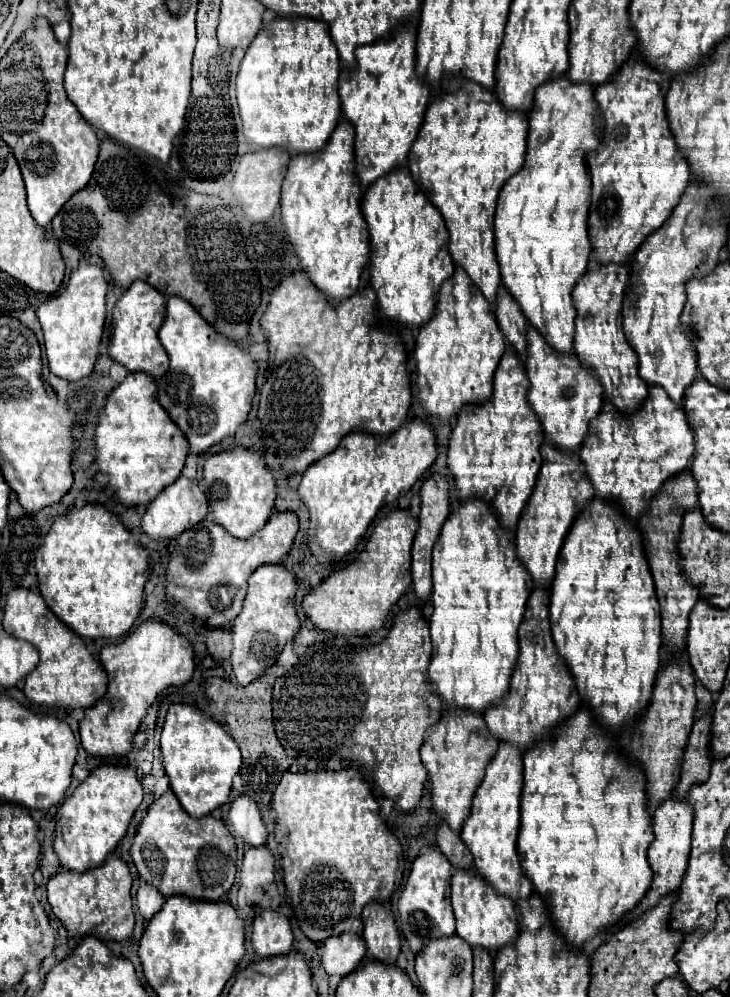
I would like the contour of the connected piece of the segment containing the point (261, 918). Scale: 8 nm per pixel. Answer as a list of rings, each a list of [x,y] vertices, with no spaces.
[[[262,912],[254,918],[252,946],[260,958],[288,954],[292,950],[290,920],[282,912]]]

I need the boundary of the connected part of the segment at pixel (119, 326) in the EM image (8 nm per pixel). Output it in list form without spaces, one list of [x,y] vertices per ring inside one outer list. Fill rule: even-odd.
[[[136,280],[118,300],[112,314],[112,340],[110,340],[110,358],[122,362],[132,372],[148,372],[154,378],[160,378],[168,370],[168,352],[158,340],[158,330],[166,316],[166,296],[154,286]]]

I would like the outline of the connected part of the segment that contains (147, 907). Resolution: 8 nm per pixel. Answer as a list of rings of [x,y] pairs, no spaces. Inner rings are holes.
[[[142,884],[136,892],[136,900],[138,900],[138,910],[142,912],[142,916],[150,920],[162,908],[166,898],[152,884]]]

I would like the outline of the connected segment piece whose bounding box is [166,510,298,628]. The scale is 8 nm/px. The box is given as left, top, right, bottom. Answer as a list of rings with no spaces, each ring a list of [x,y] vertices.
[[[290,510],[274,512],[266,526],[250,536],[250,540],[238,540],[230,536],[208,516],[176,538],[176,548],[168,564],[166,594],[170,600],[176,600],[190,614],[194,614],[194,618],[204,620],[210,628],[222,628],[240,614],[248,576],[262,564],[282,562],[292,548],[296,532],[298,516]]]

